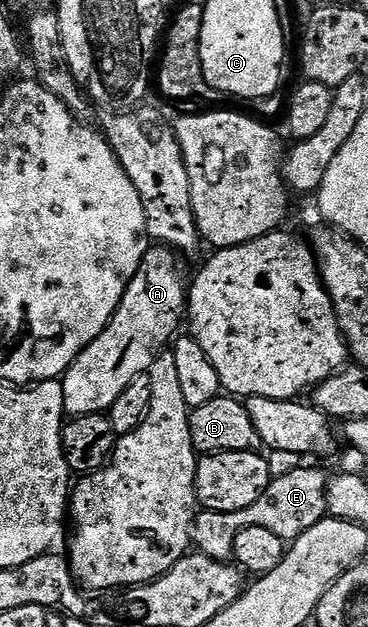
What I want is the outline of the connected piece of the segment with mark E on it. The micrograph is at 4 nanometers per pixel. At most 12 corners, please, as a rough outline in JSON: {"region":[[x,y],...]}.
{"region":[[307,464],[271,477],[240,512],[202,510],[192,542],[233,555],[236,532],[268,528],[289,544],[327,517],[328,474]]}

